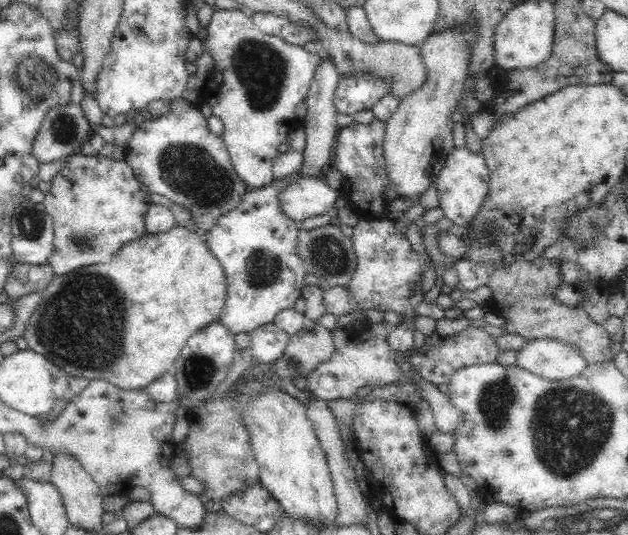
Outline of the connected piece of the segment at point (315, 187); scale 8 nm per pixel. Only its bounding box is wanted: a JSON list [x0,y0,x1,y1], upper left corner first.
[279,177,340,223]

